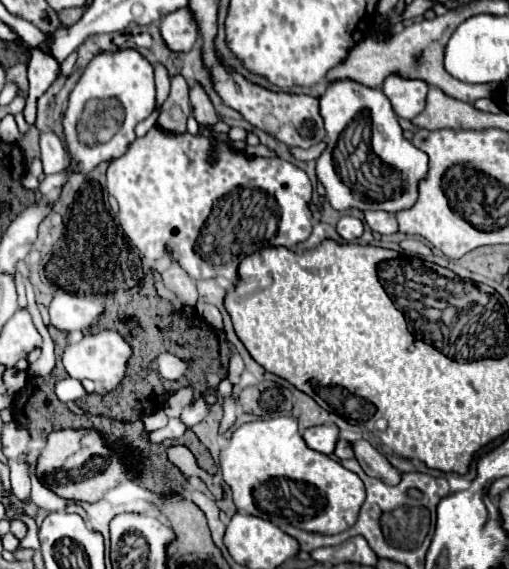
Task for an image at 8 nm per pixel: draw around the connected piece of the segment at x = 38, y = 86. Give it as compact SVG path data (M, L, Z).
M23 41L23 46L31 52L31 63L29 63L29 89L27 93L26 105L23 110L25 120L29 125L33 125L36 120L37 99L49 89L49 85L57 79L59 75L59 63L49 55L33 49Z

